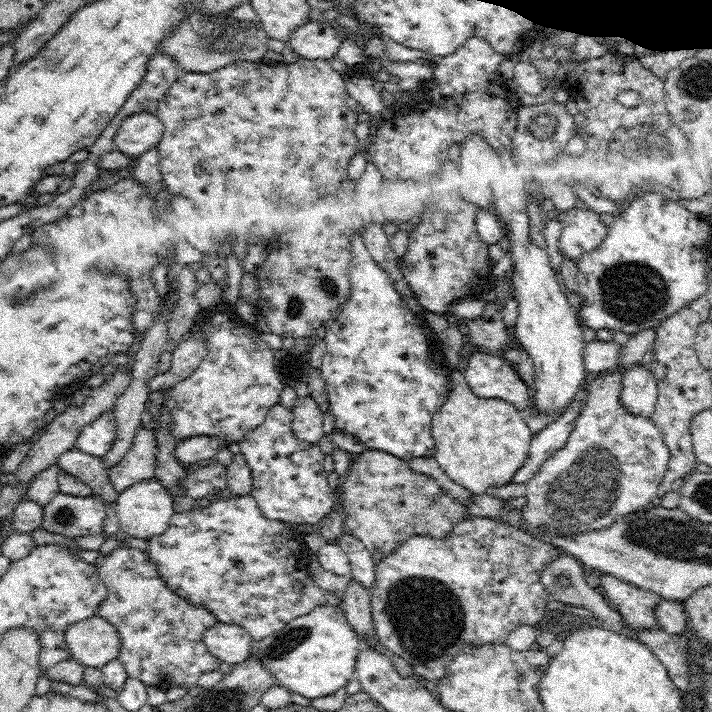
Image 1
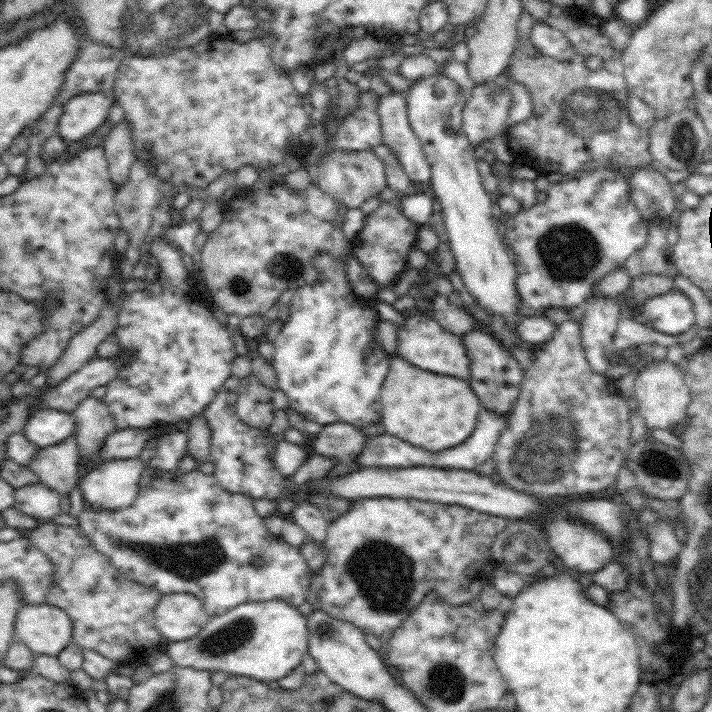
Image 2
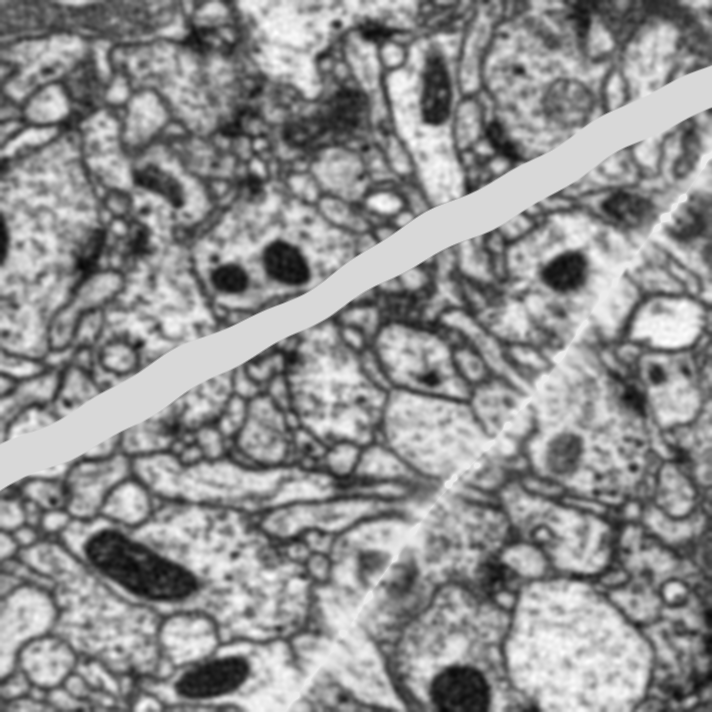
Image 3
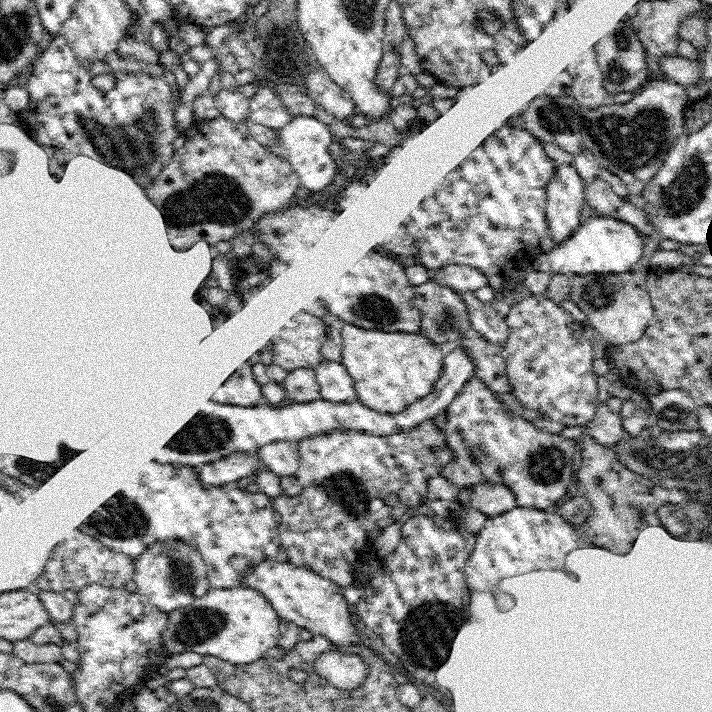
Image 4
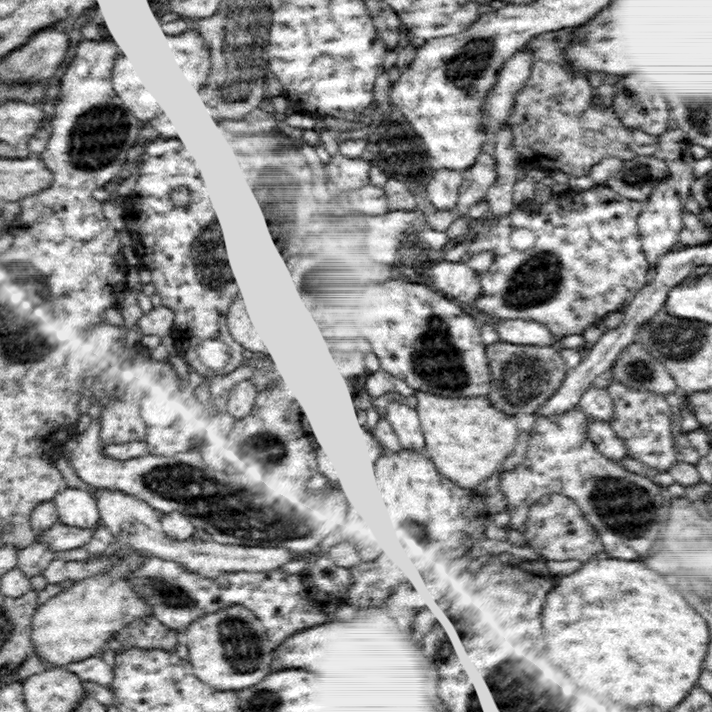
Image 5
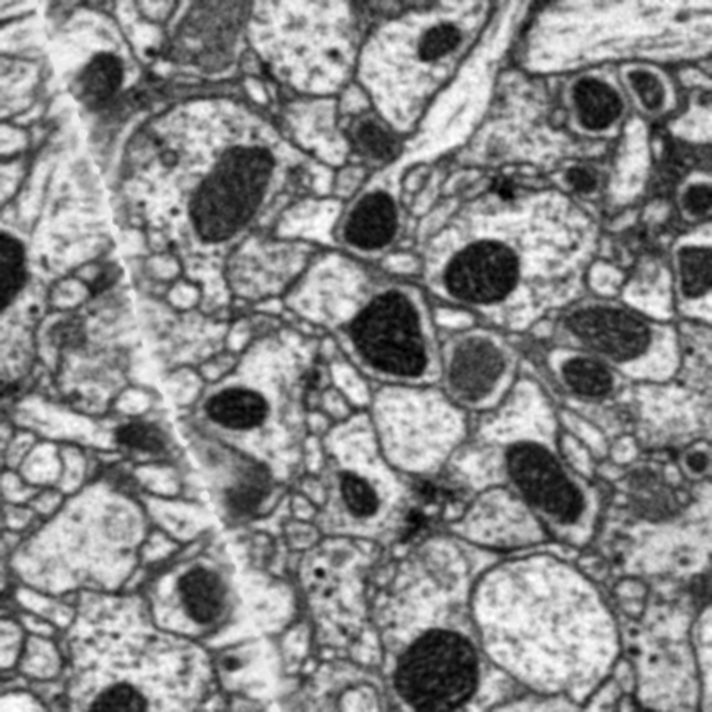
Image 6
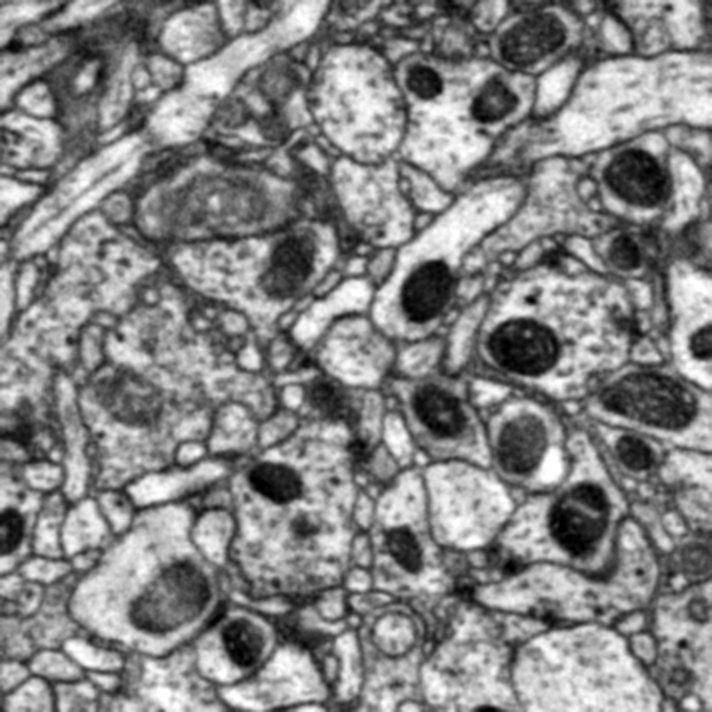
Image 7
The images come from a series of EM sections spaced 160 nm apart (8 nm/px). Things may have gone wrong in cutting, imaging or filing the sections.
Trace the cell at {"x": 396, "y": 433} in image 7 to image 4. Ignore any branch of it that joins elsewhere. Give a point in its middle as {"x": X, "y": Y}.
{"x": 337, "y": 386}

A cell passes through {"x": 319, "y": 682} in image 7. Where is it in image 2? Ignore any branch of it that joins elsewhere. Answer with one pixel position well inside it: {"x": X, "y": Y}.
{"x": 340, "y": 649}

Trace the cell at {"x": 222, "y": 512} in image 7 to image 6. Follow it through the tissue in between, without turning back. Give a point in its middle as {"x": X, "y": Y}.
{"x": 162, "y": 480}

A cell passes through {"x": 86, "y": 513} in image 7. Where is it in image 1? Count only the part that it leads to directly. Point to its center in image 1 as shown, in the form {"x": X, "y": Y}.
{"x": 97, "y": 439}

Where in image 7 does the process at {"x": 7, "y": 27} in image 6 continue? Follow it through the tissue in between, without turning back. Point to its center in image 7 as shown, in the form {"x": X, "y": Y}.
{"x": 38, "y": 99}

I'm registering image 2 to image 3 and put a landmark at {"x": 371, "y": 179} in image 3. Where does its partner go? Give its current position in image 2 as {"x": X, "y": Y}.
{"x": 383, "y": 186}

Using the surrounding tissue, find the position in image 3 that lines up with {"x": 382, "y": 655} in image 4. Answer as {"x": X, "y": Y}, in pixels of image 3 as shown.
{"x": 407, "y": 710}

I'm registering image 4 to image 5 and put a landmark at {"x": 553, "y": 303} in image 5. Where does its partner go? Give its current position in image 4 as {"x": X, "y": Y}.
{"x": 470, "y": 249}

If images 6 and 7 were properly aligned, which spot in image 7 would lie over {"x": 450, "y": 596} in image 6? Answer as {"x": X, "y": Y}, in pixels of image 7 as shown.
{"x": 500, "y": 669}

